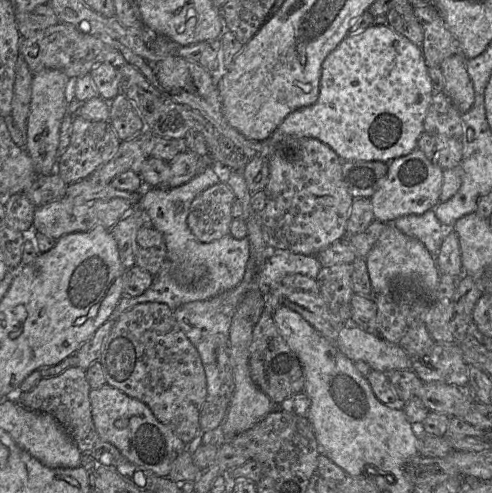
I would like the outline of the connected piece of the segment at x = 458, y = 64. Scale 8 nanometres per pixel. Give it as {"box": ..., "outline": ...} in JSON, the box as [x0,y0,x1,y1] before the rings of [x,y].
{"box":[440,53,473,114],"outline":[[[458,53],[447,57],[440,64],[444,78],[443,92],[461,114],[467,112],[473,103],[473,87],[466,70],[466,60]]]}

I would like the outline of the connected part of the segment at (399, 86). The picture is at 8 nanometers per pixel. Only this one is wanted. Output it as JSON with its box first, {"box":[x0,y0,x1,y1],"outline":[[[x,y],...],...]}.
{"box":[277,24,432,163],"outline":[[[386,24],[372,25],[362,32],[349,33],[325,58],[322,64],[320,91],[317,101],[311,106],[300,108],[289,114],[280,124],[277,131],[317,139],[328,145],[344,161],[380,161],[389,163],[396,158],[413,152],[417,148],[417,141],[423,130],[423,123],[431,102],[432,94],[432,83],[428,75],[421,48],[396,33]]]}

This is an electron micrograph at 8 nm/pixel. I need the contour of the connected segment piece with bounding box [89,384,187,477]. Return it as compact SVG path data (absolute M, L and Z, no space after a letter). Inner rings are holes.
M109 384L90 389L89 398L92 420L103 441L118 448L130 462L151 470L158 476L169 475L173 461L187 448L187 444L161 423L145 403ZM119 419L127 419L128 425L122 428L117 427L116 421Z

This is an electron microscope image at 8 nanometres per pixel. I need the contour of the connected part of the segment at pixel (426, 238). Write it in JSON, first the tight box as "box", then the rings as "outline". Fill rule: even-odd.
{"box":[392,210,447,257],"outline":[[[428,210],[421,215],[401,216],[392,224],[405,235],[422,242],[433,257],[437,256],[447,235],[447,228],[439,222],[434,210]]]}

